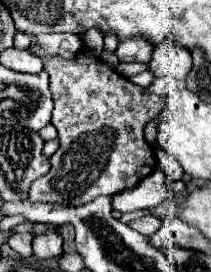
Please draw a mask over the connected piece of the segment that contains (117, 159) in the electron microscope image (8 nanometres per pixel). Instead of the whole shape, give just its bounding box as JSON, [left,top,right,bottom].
[29,46,167,206]

